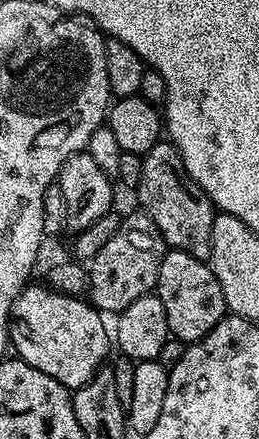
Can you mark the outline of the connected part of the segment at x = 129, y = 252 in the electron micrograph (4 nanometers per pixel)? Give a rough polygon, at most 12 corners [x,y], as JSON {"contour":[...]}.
{"contour":[[148,215],[121,219],[89,259],[88,301],[110,316],[157,287],[168,249]]}

